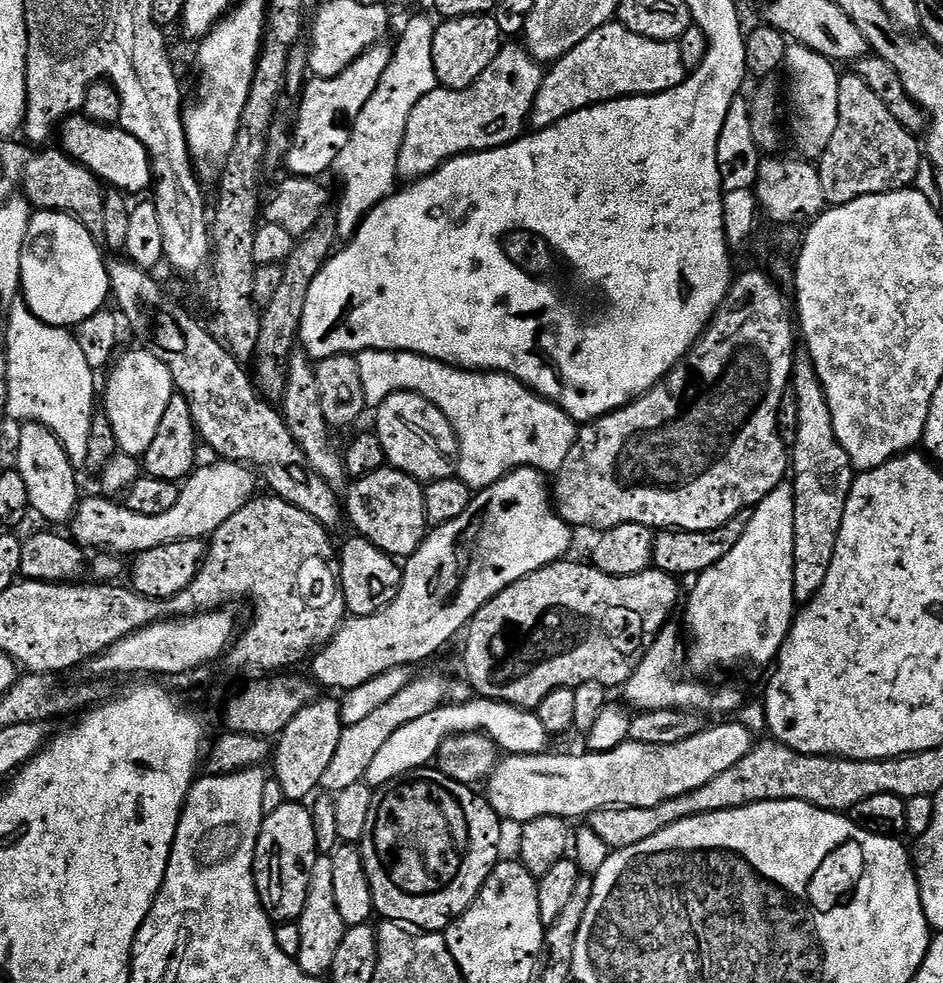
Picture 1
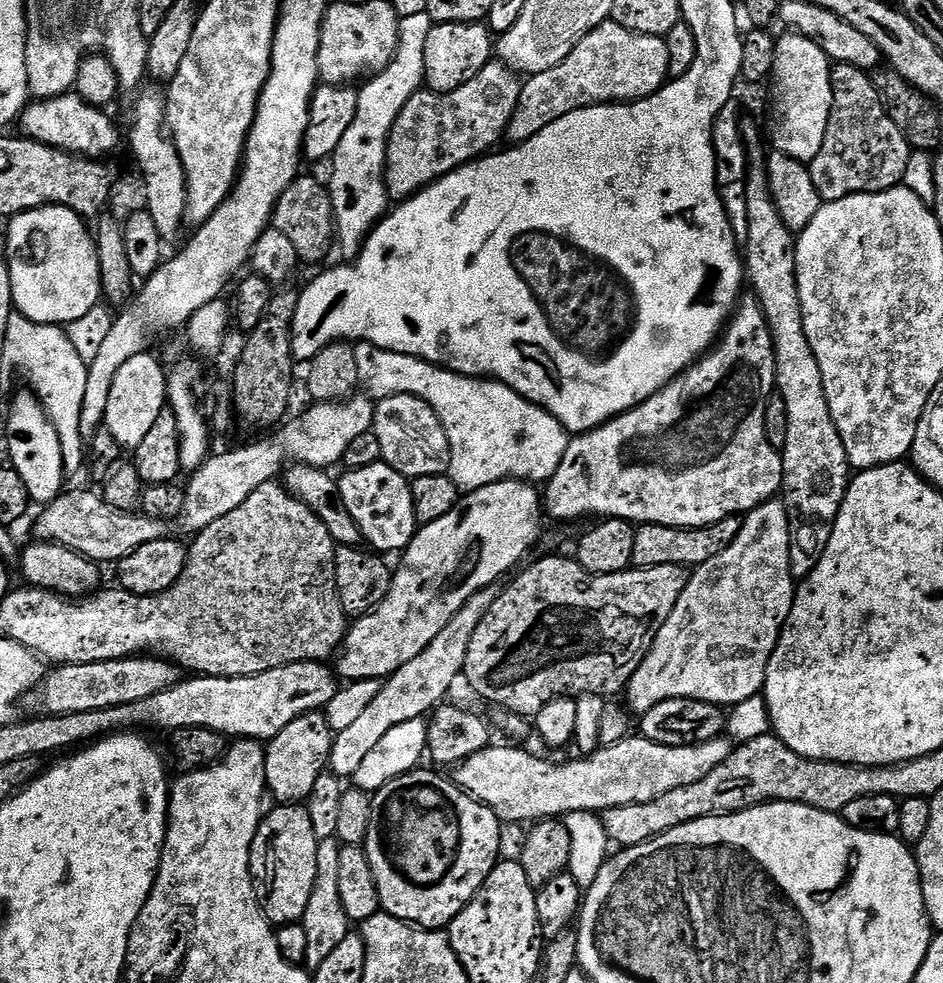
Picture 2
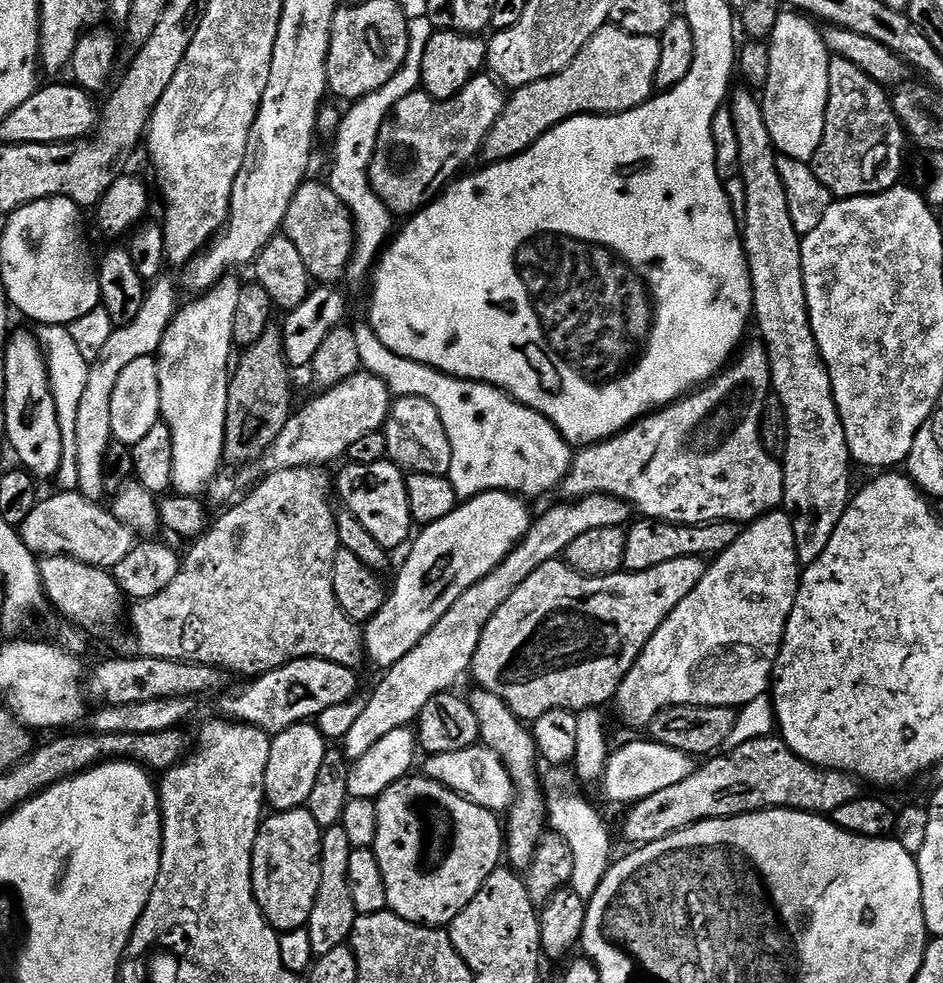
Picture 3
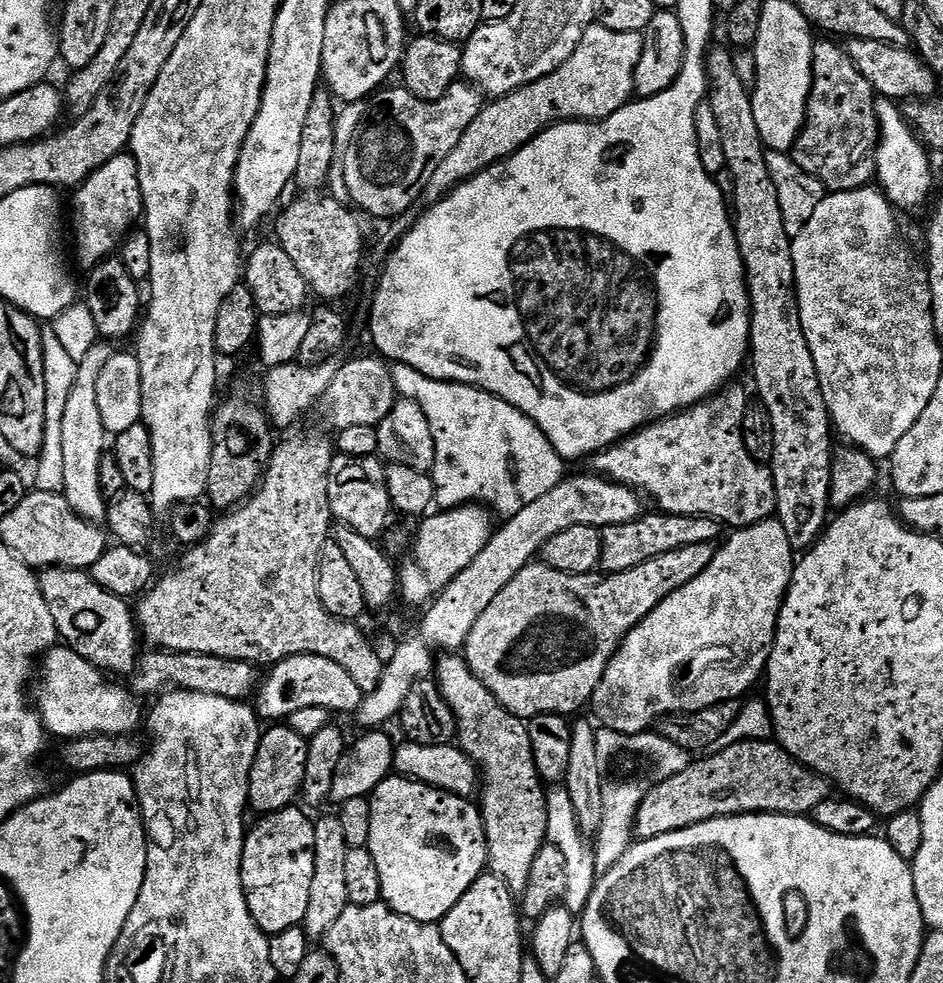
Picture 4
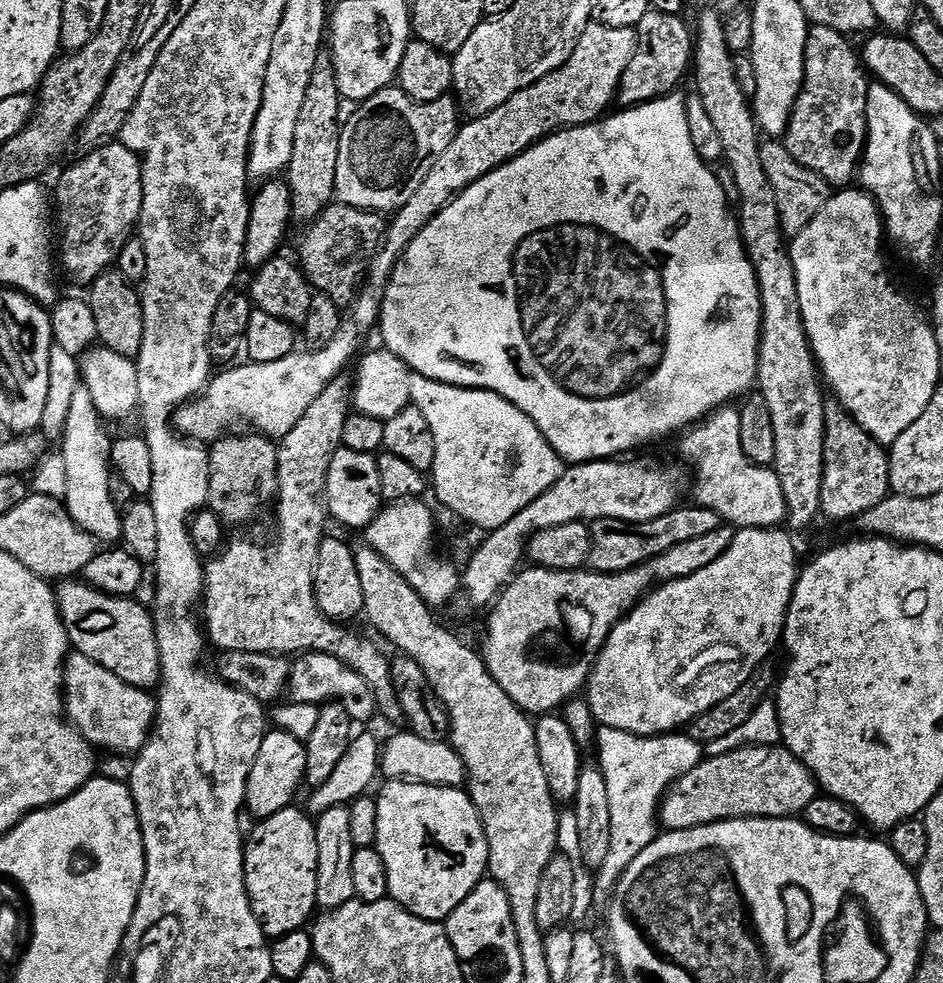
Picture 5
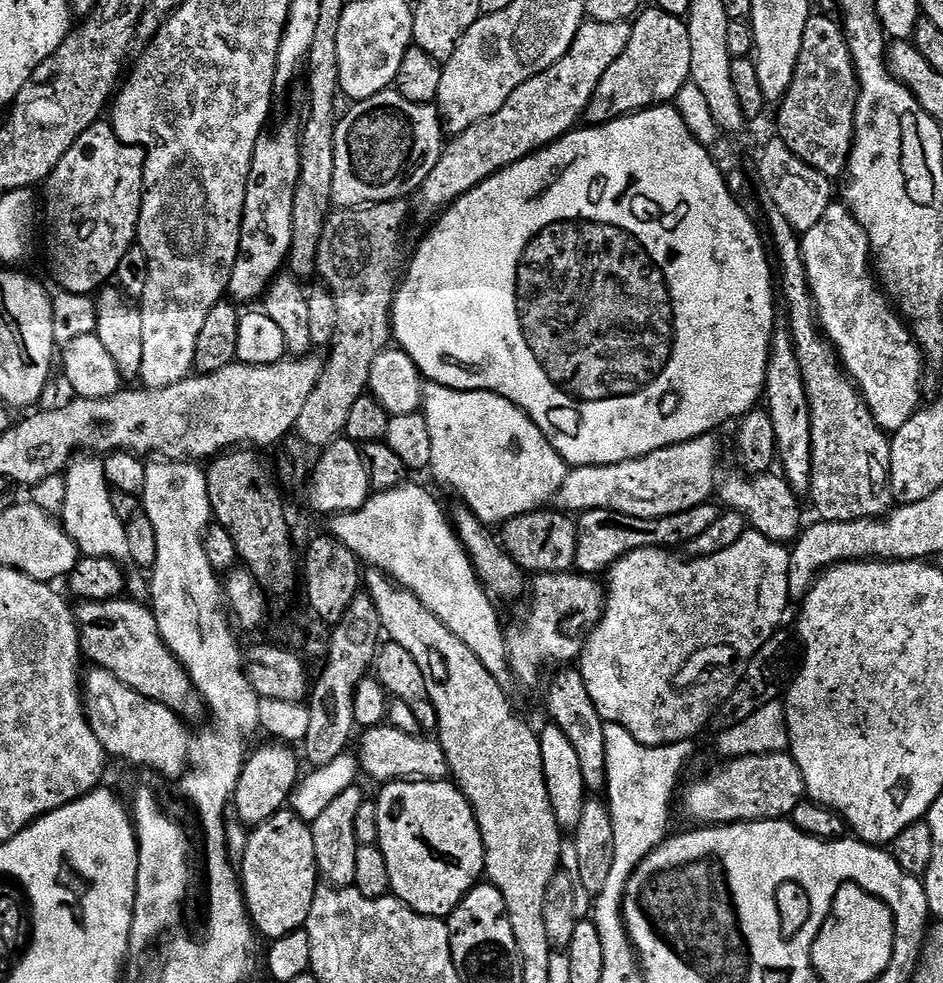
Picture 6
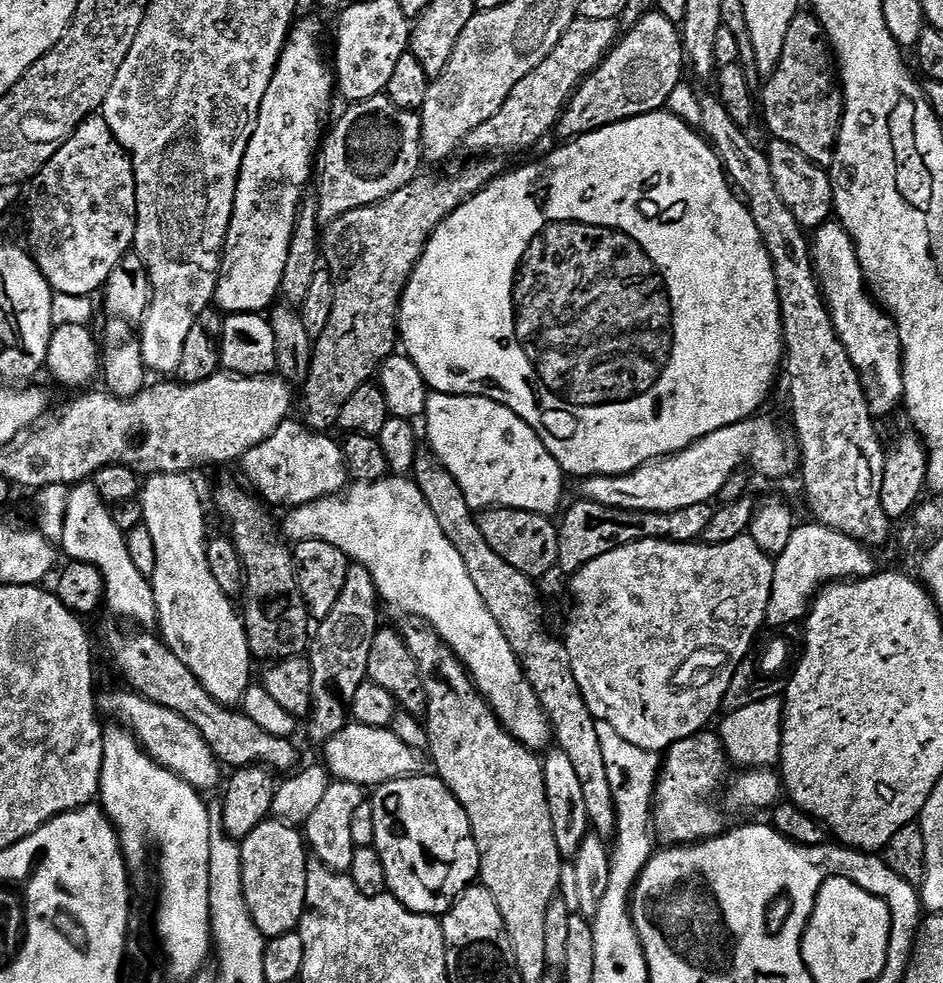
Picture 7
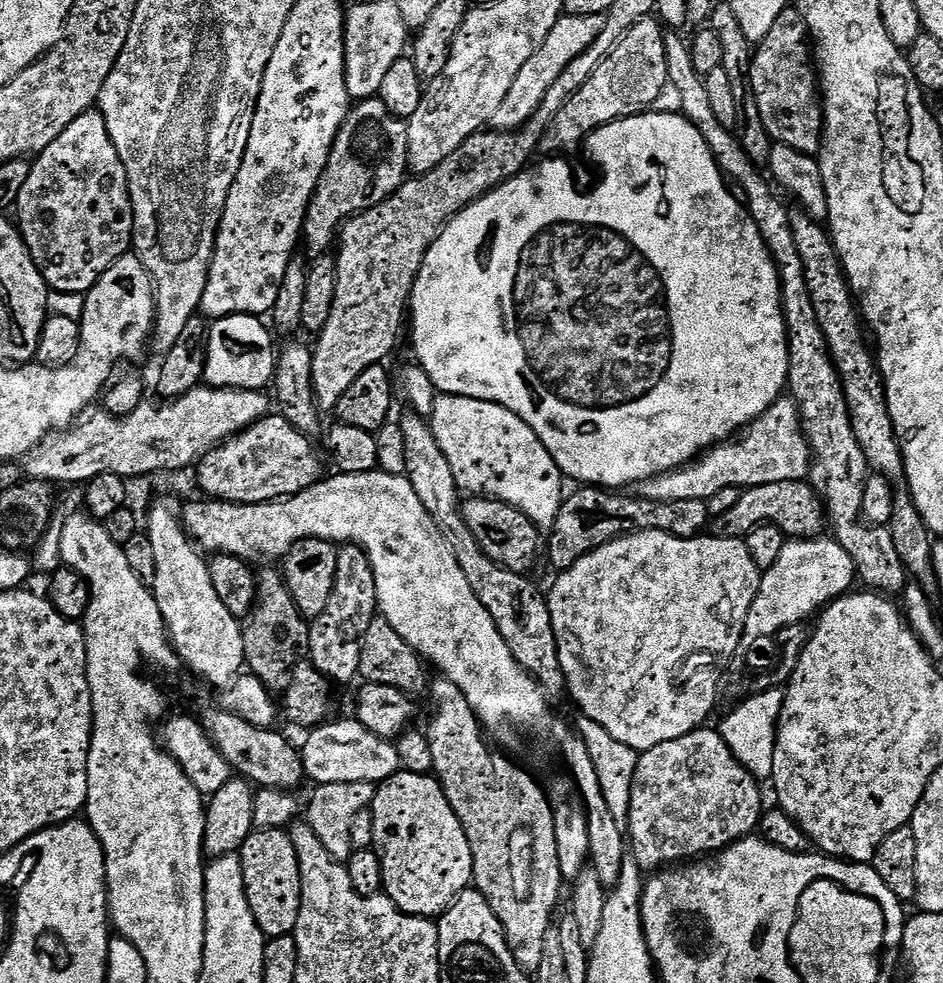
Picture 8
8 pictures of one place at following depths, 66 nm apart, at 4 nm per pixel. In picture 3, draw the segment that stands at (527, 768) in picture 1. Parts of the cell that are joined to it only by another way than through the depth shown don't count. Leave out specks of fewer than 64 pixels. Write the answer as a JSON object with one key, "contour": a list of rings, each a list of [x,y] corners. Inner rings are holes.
{"contour":[[[651,738],[636,740],[625,748],[611,753],[605,766],[602,786],[604,792],[616,804],[631,806],[638,800],[645,800],[650,794],[658,794],[658,790],[666,790],[666,786],[676,786],[682,778],[690,778],[690,774],[698,767],[697,761],[687,752],[672,749],[670,746],[657,743]],[[473,746],[462,750],[444,751],[429,755],[425,760],[422,772],[428,779],[444,784],[450,791],[494,813],[504,814],[511,808],[514,799],[512,775],[508,773],[503,758],[493,748]]]}

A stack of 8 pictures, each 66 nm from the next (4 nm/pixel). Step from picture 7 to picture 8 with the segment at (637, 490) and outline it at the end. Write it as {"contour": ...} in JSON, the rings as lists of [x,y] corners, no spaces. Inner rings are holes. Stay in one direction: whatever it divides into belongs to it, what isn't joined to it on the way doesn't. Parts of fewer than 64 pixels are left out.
{"contour":[[[781,398],[775,400],[770,410],[766,410],[753,424],[748,425],[739,438],[729,439],[715,448],[708,449],[683,468],[675,468],[672,472],[641,480],[638,492],[644,499],[654,502],[708,501],[714,498],[714,494],[718,494],[718,490],[727,488],[747,490],[770,486],[770,482],[807,481],[813,463],[814,449],[804,435],[799,403],[792,398]]]}

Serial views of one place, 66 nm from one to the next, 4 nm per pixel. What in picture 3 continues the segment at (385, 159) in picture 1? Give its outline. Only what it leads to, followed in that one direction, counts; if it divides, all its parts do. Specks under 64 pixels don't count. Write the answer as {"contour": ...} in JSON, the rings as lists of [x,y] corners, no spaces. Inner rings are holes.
{"contour":[[[428,16],[408,19],[408,50],[407,56],[403,60],[389,82],[378,90],[372,91],[358,101],[355,101],[348,112],[341,117],[341,123],[336,131],[336,154],[328,185],[342,198],[342,202],[352,212],[353,220],[357,225],[366,228],[364,234],[357,235],[356,246],[351,254],[350,262],[347,264],[345,281],[352,284],[369,283],[375,264],[383,251],[384,245],[389,241],[392,229],[386,219],[400,211],[400,208],[388,210],[388,200],[382,202],[380,188],[376,188],[376,180],[369,176],[368,162],[373,158],[373,152],[377,146],[378,134],[392,112],[394,105],[402,98],[408,97],[410,93],[417,91],[421,87],[421,64],[425,48],[429,44],[436,29],[430,22]]]}

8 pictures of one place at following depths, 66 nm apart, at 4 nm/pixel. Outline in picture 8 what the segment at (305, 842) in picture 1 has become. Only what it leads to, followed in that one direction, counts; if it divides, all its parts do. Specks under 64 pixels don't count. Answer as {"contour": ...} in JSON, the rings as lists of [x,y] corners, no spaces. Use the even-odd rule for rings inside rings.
{"contour":[[[284,828],[253,830],[238,855],[244,866],[244,885],[250,908],[265,937],[293,935],[302,908],[302,884],[291,835]]]}

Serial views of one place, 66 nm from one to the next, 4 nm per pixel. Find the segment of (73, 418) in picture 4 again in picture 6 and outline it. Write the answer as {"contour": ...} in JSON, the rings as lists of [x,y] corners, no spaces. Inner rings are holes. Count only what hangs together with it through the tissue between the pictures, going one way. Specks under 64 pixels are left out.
{"contour":[[[96,456],[75,457],[65,471],[66,498],[60,521],[68,537],[75,542],[83,557],[108,557],[120,562],[128,559],[125,523],[116,516],[110,502],[103,461]]]}

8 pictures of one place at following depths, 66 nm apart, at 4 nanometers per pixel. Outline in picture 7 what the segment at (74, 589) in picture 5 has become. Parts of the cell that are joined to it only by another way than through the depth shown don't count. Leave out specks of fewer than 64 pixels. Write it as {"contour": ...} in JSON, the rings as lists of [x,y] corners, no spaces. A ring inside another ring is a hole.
{"contour":[[[136,630],[133,636],[127,636],[124,632],[112,632],[108,636],[108,656],[112,659],[113,666],[124,675],[124,680],[128,683],[125,685],[131,691],[146,697],[150,702],[154,702],[166,710],[170,710],[172,714],[182,714],[182,718],[186,718],[186,722],[190,722],[190,726],[194,726],[194,730],[198,730],[198,734],[202,734],[202,738],[211,746],[212,753],[216,755],[216,759],[221,765],[227,766],[229,764],[232,770],[239,770],[245,767],[246,762],[255,762],[257,765],[275,770],[277,773],[284,772],[282,774],[291,773],[296,768],[294,767],[296,764],[296,748],[292,745],[291,739],[275,737],[274,734],[262,730],[262,727],[252,722],[248,716],[244,715],[243,711],[233,710],[231,707],[219,704],[205,690],[202,682],[198,682],[198,678],[194,678],[191,670],[169,650],[163,639],[156,634],[151,636],[148,632],[151,631]]]}

